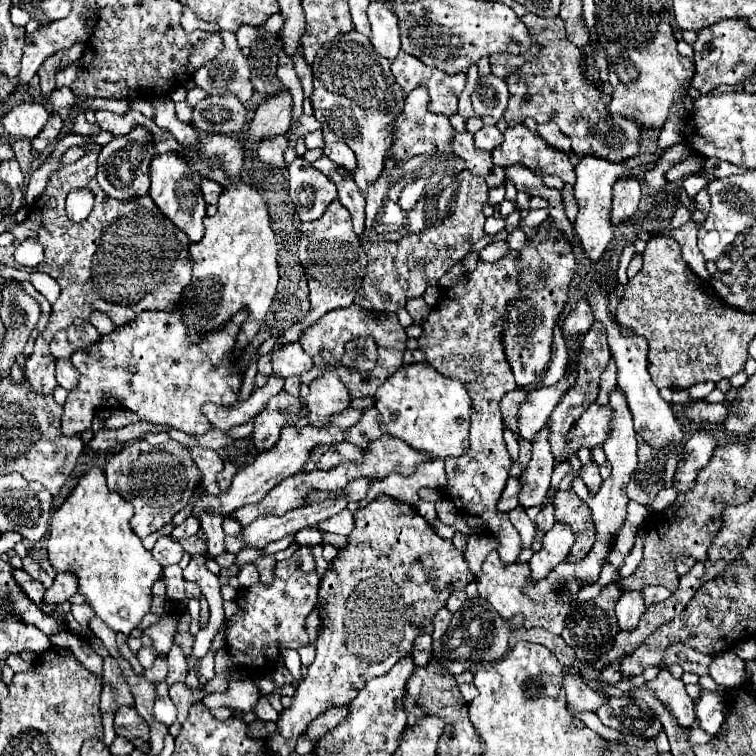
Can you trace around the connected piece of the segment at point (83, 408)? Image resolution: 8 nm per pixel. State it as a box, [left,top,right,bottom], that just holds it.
[62,304,248,436]

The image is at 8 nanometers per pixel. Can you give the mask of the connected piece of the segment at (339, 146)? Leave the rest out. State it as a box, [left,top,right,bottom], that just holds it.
[324,142,356,172]

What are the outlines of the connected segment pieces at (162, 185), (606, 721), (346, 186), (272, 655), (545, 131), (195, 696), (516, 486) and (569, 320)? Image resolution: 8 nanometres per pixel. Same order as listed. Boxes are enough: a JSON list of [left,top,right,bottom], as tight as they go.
[[150,152,206,242],[596,698,662,738],[330,174,366,238],[226,546,320,678],[538,122,572,154],[170,682,204,724],[498,478,520,512],[560,298,594,338]]

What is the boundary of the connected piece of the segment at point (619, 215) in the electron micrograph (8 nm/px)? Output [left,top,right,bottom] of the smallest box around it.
[612,178,640,224]

